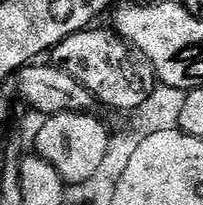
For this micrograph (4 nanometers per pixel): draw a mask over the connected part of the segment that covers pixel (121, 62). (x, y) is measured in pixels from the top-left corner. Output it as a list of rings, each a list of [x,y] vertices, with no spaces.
[[[93,26],[78,34],[70,34],[59,46],[53,48],[50,60],[63,72],[68,72],[79,84],[86,86],[97,105],[105,104],[116,112],[131,114],[150,97],[157,88],[156,71],[143,52],[132,47],[120,37],[119,32]]]

